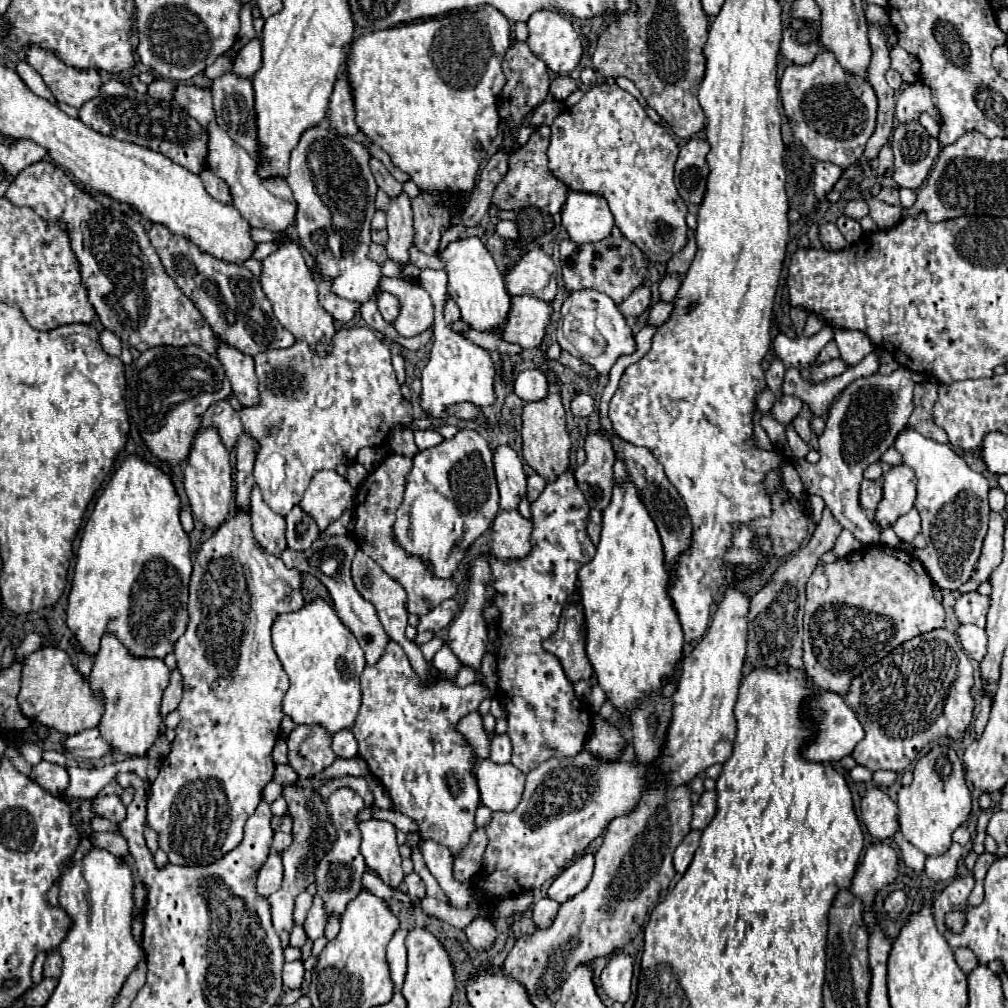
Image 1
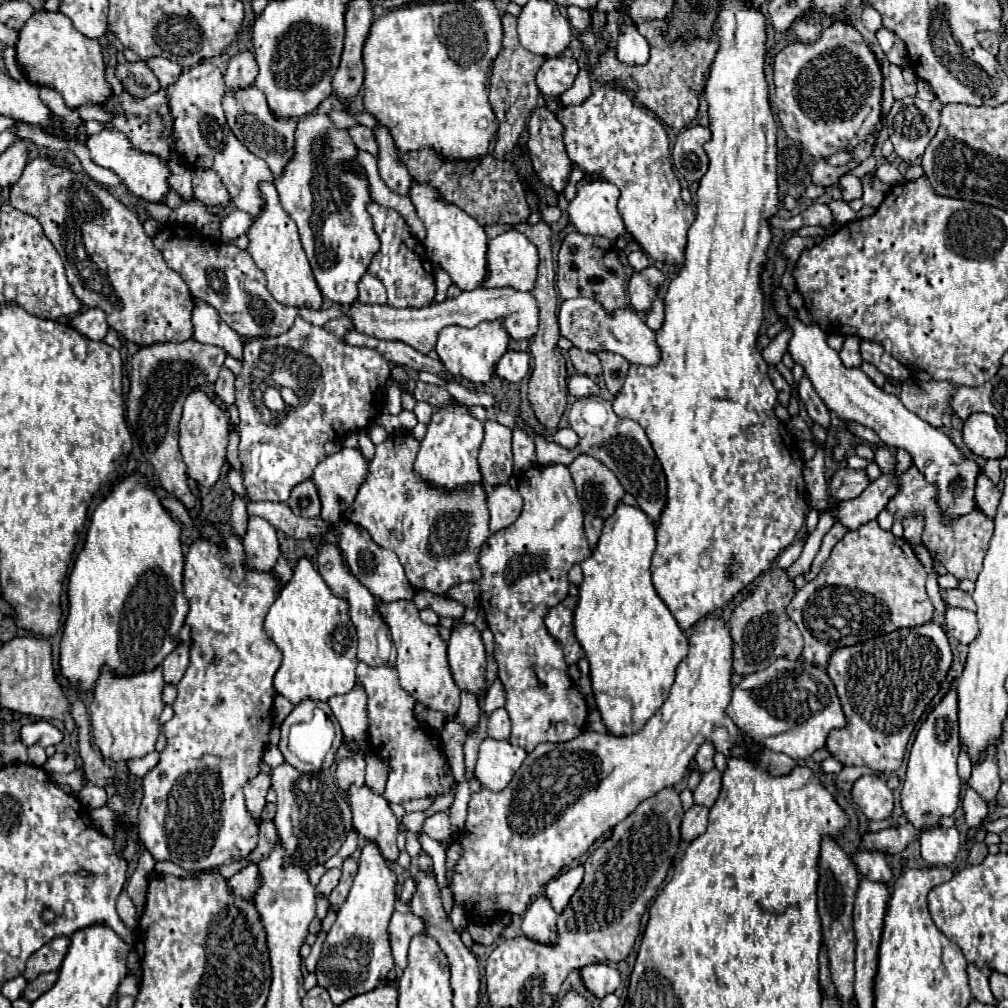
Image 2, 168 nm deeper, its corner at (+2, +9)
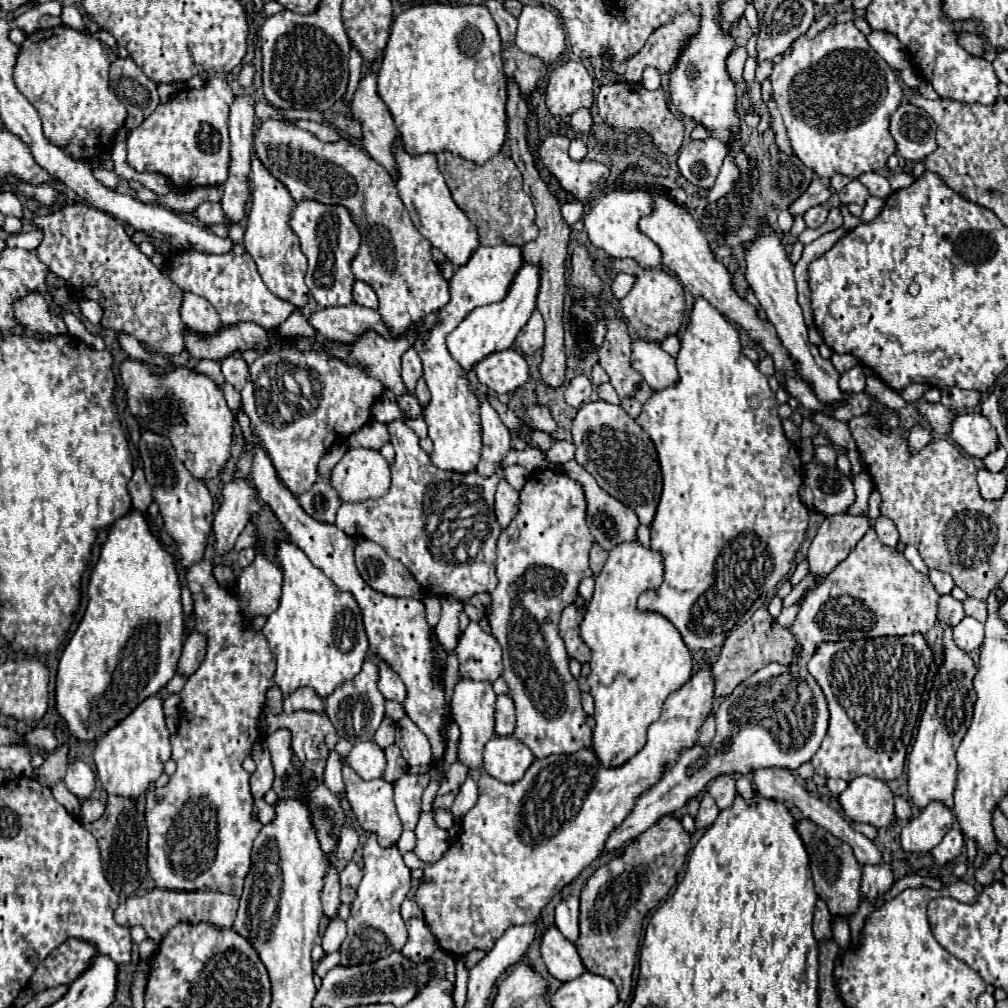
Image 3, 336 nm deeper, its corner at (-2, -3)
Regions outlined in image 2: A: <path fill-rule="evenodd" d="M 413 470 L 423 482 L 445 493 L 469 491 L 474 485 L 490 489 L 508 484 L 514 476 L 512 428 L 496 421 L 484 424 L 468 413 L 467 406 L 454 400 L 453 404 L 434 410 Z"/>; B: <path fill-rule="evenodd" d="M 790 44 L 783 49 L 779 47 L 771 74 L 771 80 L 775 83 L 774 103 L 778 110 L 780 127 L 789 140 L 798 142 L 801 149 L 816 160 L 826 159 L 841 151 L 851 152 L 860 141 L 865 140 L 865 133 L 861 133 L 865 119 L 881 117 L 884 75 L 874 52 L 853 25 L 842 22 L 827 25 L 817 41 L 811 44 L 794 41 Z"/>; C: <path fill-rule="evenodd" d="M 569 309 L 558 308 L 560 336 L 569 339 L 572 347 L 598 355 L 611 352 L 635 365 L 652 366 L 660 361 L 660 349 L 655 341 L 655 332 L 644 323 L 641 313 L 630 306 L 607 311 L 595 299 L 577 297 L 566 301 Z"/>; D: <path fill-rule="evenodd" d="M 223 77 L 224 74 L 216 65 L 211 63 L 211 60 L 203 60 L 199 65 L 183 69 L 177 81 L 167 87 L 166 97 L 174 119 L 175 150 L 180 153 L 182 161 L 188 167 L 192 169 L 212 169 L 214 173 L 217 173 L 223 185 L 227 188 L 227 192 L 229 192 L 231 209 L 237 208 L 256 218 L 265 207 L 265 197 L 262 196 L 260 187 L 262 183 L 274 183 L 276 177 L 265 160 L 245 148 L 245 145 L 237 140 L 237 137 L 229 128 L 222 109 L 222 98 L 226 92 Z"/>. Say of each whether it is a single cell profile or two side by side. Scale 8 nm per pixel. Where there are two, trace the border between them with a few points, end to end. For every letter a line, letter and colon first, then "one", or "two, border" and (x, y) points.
A: two, border (484, 424), (483, 437), (477, 454), (477, 463), (481, 479), (485, 485)
B: one
C: one
D: one

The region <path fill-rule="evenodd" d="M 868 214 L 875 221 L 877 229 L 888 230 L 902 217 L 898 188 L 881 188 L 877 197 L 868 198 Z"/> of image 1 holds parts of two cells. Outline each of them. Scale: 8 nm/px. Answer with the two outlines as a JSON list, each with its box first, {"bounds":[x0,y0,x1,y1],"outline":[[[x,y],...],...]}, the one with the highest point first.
[{"bounds":[877,188,900,206],"outline":[[[881,188],[881,192],[877,194],[877,197],[879,200],[887,202],[887,204],[900,206],[900,199],[899,199],[899,190],[898,188]]]},{"bounds":[868,198,903,230],"outline":[[[868,198],[868,214],[875,221],[877,229],[888,230],[902,217],[903,208],[887,204],[879,198]]]}]

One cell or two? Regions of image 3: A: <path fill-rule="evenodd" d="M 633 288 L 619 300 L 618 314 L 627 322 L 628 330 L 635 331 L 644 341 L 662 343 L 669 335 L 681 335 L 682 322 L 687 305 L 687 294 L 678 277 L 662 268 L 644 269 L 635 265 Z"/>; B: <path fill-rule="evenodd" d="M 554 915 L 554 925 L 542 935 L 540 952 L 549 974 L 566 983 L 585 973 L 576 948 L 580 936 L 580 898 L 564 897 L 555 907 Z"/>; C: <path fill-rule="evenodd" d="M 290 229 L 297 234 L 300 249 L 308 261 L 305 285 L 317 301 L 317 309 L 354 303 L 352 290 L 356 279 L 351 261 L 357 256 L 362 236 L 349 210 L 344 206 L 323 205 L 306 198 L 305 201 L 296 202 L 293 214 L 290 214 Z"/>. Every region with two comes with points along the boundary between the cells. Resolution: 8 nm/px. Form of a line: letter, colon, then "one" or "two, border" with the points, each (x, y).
A: one
B: two, border (554, 924), (568, 940), (575, 944)
C: one

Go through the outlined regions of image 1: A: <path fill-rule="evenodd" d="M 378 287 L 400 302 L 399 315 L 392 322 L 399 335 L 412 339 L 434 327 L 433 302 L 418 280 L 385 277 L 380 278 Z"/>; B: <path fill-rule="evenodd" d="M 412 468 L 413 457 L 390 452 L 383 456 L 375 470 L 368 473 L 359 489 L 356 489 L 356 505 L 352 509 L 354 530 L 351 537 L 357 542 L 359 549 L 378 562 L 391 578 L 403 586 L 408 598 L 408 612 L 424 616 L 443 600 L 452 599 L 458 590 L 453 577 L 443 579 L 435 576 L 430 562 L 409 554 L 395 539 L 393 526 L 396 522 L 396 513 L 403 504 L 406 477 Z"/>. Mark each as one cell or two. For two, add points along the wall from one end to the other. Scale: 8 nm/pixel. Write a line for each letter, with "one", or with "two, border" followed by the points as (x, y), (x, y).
A: one
B: one

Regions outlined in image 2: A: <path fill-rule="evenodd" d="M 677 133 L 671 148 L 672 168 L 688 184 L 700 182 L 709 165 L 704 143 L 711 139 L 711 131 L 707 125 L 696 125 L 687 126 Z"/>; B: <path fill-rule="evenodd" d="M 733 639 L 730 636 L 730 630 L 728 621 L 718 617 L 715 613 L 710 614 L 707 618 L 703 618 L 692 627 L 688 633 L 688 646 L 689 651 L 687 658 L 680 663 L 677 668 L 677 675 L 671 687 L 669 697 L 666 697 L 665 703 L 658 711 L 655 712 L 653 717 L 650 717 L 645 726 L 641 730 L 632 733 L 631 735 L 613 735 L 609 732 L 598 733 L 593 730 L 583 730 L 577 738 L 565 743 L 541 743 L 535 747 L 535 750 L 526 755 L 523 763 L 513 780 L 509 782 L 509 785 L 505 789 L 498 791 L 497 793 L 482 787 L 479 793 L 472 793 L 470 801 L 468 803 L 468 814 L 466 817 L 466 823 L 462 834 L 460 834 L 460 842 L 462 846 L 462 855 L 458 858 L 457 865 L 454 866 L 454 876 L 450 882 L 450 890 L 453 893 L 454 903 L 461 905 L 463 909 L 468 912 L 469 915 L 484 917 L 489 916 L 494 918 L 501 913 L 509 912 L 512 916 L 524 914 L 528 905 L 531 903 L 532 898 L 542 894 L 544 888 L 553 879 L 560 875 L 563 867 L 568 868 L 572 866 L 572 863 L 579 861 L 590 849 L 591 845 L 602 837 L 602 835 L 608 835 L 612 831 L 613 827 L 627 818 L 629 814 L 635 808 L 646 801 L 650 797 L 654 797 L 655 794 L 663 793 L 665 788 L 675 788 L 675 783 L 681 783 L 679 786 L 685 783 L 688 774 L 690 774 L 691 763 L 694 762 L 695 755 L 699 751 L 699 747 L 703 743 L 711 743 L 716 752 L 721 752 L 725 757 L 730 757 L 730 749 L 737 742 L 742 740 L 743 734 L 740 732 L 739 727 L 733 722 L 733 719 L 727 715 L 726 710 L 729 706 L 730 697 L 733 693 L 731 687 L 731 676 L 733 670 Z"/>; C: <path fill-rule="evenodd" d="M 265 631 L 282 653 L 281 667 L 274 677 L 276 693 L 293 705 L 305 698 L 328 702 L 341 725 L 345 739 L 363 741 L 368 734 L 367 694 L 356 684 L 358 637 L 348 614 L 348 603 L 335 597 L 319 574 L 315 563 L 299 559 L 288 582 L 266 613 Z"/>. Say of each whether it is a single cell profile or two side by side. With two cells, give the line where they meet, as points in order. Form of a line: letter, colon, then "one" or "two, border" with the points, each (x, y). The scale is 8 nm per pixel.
A: one
B: one
C: two, border (355, 683), (344, 694), (333, 695), (328, 702)

